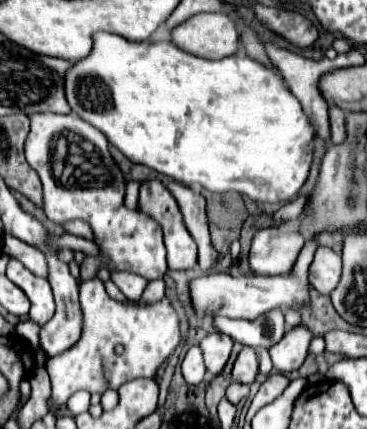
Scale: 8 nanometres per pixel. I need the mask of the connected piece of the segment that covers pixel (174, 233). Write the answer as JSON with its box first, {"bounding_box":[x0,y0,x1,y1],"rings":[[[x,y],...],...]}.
{"bounding_box":[139,180,197,270],"rings":[[[149,180],[141,184],[139,210],[157,220],[165,234],[167,264],[171,270],[191,270],[197,266],[197,244],[185,228],[181,210],[171,192],[159,182]]]}

